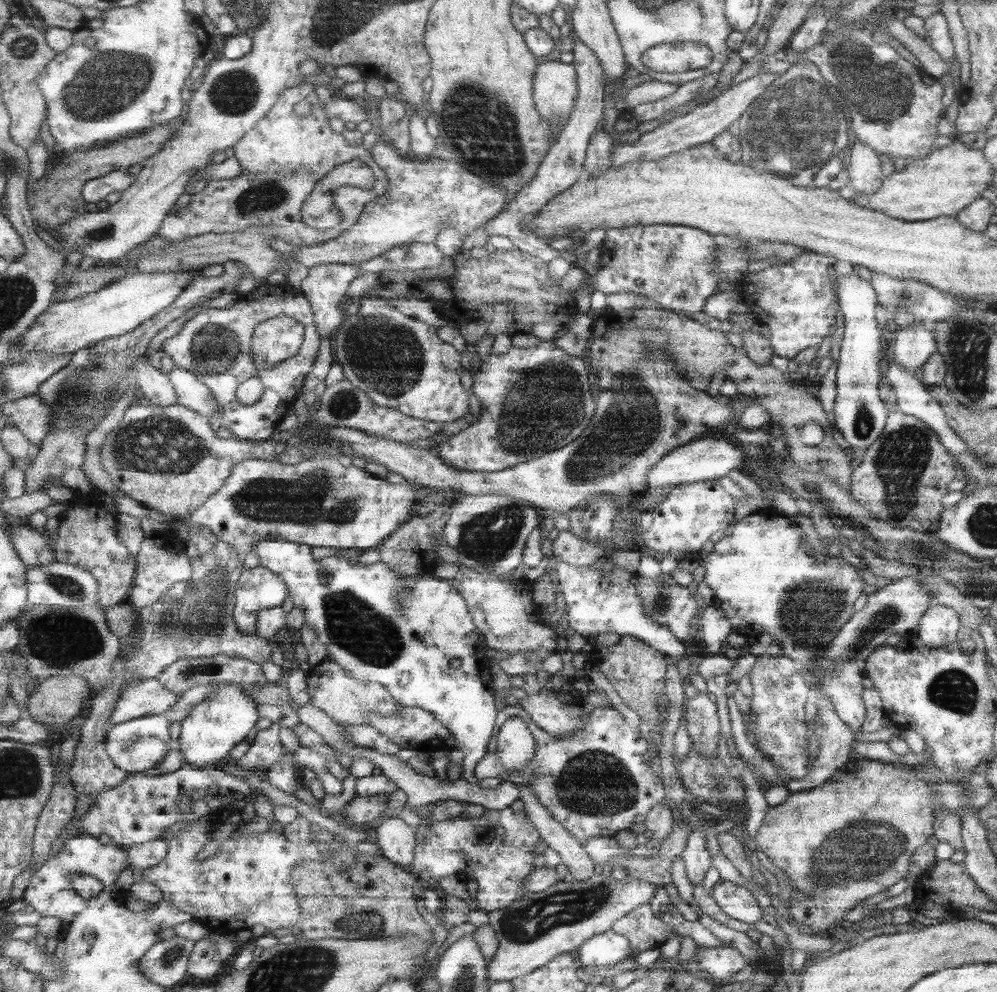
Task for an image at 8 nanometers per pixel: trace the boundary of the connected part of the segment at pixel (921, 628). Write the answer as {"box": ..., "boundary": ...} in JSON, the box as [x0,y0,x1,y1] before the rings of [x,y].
{"box":[914,604,961,648],"boundary":[[[931,604],[918,620],[914,630],[918,644],[942,648],[957,640],[961,627],[958,613],[944,605]]]}

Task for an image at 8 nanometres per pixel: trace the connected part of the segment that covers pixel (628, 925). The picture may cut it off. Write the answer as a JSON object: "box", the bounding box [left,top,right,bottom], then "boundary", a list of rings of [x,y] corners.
{"box":[611,902,676,956],"boundary":[[[649,902],[622,915],[612,923],[611,930],[629,940],[633,956],[643,950],[660,947],[676,933],[653,913]]]}

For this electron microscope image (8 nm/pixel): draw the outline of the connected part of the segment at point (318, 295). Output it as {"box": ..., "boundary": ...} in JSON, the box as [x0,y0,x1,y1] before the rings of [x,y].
{"box":[302,264,362,342],"boundary":[[[324,264],[312,269],[310,276],[304,280],[302,290],[308,300],[311,301],[312,310],[316,314],[316,326],[318,326],[320,336],[328,337],[331,342],[334,342],[338,329],[344,324],[344,319],[347,318],[347,314],[341,308],[341,305],[344,304],[352,283],[362,276],[362,270],[360,270],[358,264]]]}

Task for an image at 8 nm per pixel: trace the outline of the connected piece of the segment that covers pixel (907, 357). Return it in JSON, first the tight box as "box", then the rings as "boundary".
{"box":[892,320,936,376],"boundary":[[[918,320],[904,330],[898,329],[892,348],[892,362],[919,376],[922,365],[936,351],[931,328]]]}

